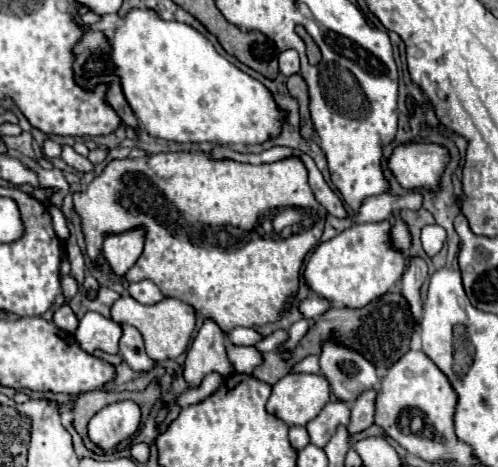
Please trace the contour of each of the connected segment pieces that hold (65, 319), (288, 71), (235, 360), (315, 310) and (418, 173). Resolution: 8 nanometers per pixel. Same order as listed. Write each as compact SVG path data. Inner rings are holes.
M60 306L60 308L54 312L54 324L56 324L58 328L74 334L76 328L78 328L78 318L76 318L76 314L74 314L68 306Z
M296 50L282 52L280 58L278 58L278 62L280 62L280 72L284 76L292 76L292 74L300 72L300 60L298 60L298 52Z
M228 344L226 352L228 352L228 358L234 364L236 372L252 374L254 366L262 364L262 356L260 356L260 352L256 352L256 348L244 348L244 346Z
M308 296L308 298L304 298L304 300L298 304L298 310L300 310L300 314L302 314L306 320L314 320L314 318L318 318L322 312L326 312L328 306L330 306L330 304L328 304L324 298L320 298L320 296Z
M408 144L396 146L388 162L396 180L404 188L436 190L438 180L448 162L448 150L436 144Z

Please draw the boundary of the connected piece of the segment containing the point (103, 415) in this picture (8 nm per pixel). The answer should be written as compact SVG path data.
M118 402L104 406L88 422L88 438L102 450L118 446L122 440L134 436L140 424L140 408L134 402Z

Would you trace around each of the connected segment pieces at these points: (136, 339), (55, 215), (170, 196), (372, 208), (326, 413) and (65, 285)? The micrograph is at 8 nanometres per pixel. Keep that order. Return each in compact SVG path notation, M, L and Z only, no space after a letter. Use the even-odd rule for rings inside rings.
M122 324L122 340L120 340L120 356L124 362L134 370L134 372L148 372L156 366L156 362L146 354L144 350L144 340L142 334L128 326Z
M50 206L48 210L50 210L50 214L52 214L54 230L56 230L58 238L60 238L62 242L66 242L70 234L68 234L68 226L66 226L66 218L64 218L64 214L62 214L62 212L60 212L60 208L56 208L56 206Z
M168 152L168 154L148 154L142 158L124 158L112 160L104 166L104 170L88 184L86 190L74 192L74 210L82 220L82 232L86 238L86 254L92 262L102 256L104 236L122 234L132 228L144 230L144 250L136 264L124 274L128 282L152 280L164 296L172 296L184 300L194 306L196 314L202 318L214 320L224 332L230 332L236 326L262 326L268 322L276 322L280 312L286 308L288 300L298 290L298 274L304 262L304 256L318 244L322 230L326 208L314 198L308 186L308 172L300 158L286 158L272 164L242 164L236 160L216 160L204 152ZM278 208L298 208L312 210L312 218L302 218L292 236L282 236L274 232L272 216L266 216L270 210ZM174 210L180 212L180 218L186 224L198 224L204 228L196 240L188 236L188 232L174 234ZM210 226L218 226L218 236L210 236Z
M410 192L408 196L394 196L394 194L382 194L368 198L368 202L360 208L360 214L354 216L356 222L382 222L388 220L392 212L398 212L402 208L420 210L422 208L422 192Z
M332 402L322 408L322 412L306 424L306 430L310 434L310 442L318 448L324 448L328 440L332 438L338 424L348 424L350 420L350 408L344 402Z
M62 275L60 278L62 293L69 301L78 292L78 284L75 279L70 275Z

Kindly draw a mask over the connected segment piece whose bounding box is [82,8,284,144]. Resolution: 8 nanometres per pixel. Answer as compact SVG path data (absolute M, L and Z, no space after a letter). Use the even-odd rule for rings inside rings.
M134 8L134 10L130 10L120 20L120 26L116 26L114 34L108 36L108 42L110 42L110 54L108 54L108 58L106 60L88 60L82 66L84 78L96 78L96 76L112 76L112 74L116 74L120 78L120 86L122 86L122 92L126 96L126 102L130 104L134 116L138 118L138 124L150 136L156 136L156 138L168 140L168 142L190 142L190 144L196 144L196 142L214 142L214 144L262 144L268 138L280 134L280 128L284 124L284 112L276 106L276 102L274 102L272 94L266 90L266 86L262 86L258 80L250 78L246 72L242 72L234 64L230 64L224 56L220 56L214 50L214 46L198 30L194 30L192 26L182 24L182 22L174 22L174 20L172 22L160 20L160 16L156 16L156 12L152 12L152 8Z

